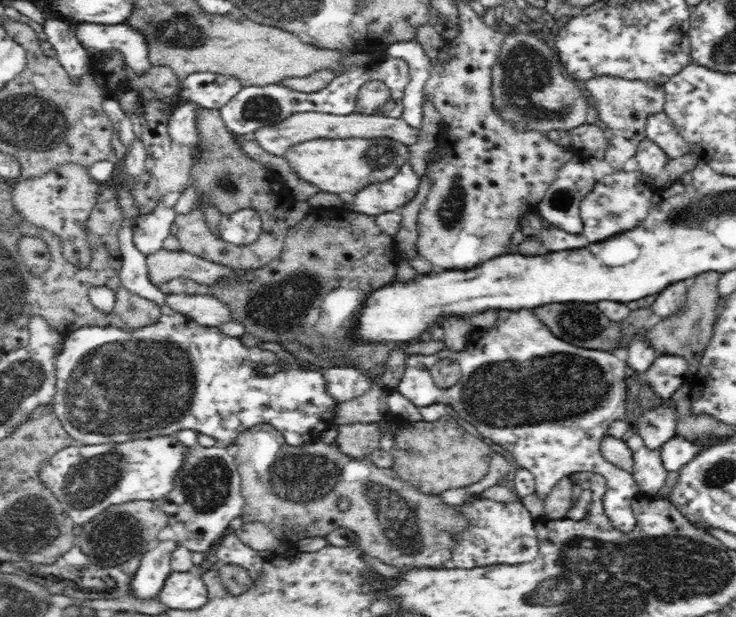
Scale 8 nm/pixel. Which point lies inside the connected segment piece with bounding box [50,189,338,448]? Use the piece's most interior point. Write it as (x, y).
(112, 385)

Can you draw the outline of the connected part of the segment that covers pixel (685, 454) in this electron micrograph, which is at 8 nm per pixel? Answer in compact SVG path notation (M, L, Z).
M674 437L665 443L660 451L664 469L670 474L679 472L688 462L703 451L701 442L690 442L682 437Z

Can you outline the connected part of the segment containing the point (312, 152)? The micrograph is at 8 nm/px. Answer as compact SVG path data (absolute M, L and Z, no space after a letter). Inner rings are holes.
M383 137L315 138L290 147L284 156L294 172L312 183L316 190L354 196L368 184L394 178L399 168L409 162L410 153L407 145L399 145L393 139Z

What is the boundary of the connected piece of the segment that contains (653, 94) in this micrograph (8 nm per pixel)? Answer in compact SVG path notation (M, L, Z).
M596 76L584 81L584 88L592 98L592 106L598 118L610 128L612 138L605 152L605 160L613 168L622 168L627 160L635 156L637 146L646 139L645 126L649 115L663 112L665 103L664 84L650 84L641 80L626 80L612 76Z

